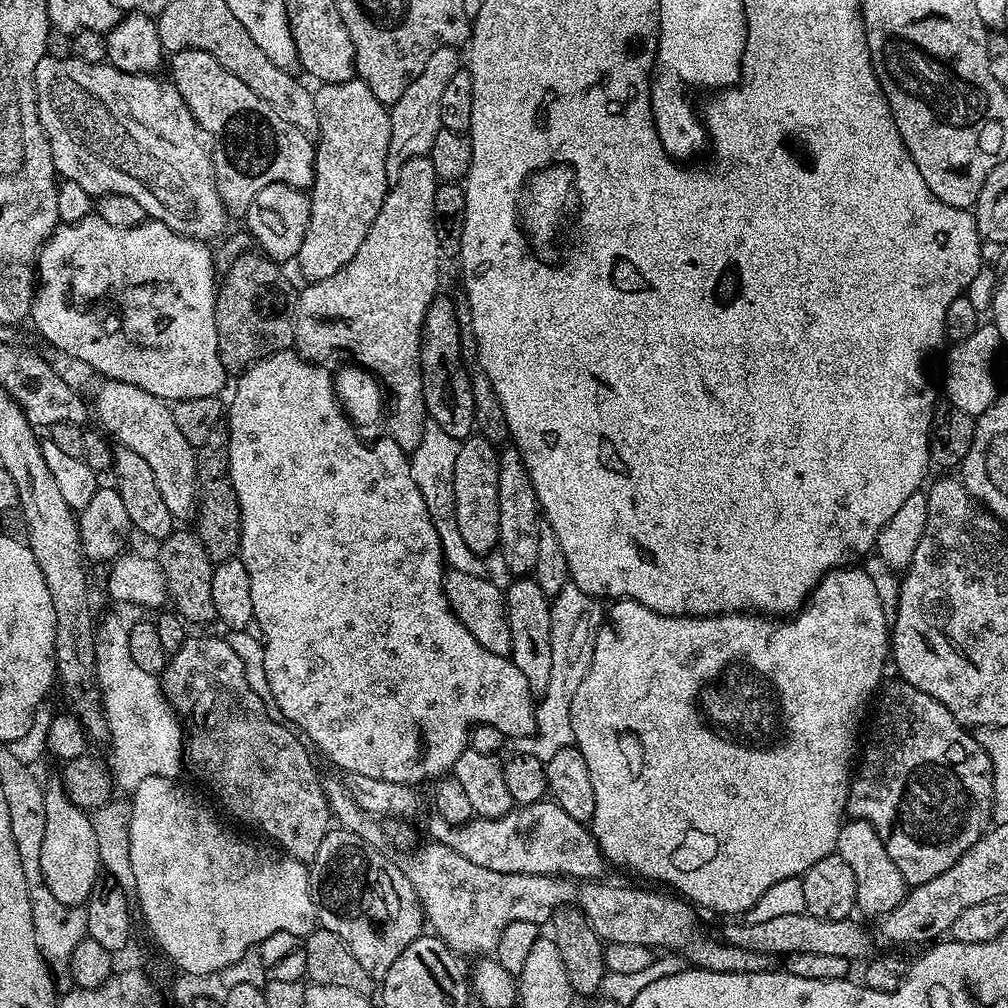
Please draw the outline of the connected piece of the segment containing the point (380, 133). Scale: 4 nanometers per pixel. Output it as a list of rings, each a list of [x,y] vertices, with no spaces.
[[[359,78],[338,82],[337,84],[320,84],[315,89],[314,95],[316,97],[316,109],[318,110],[318,122],[320,123],[320,135],[314,144],[316,149],[316,176],[312,179],[310,189],[312,213],[310,214],[310,226],[306,226],[306,238],[302,238],[302,250],[298,250],[294,261],[295,267],[300,267],[301,274],[305,276],[303,279],[308,282],[330,278],[330,274],[338,274],[338,270],[342,270],[342,266],[346,266],[346,262],[350,262],[350,258],[354,258],[354,254],[358,254],[358,246],[362,246],[374,218],[378,218],[378,210],[382,210],[382,202],[390,187],[386,174],[386,158],[390,146],[390,126],[392,125],[389,109],[382,102],[378,102],[378,98],[374,98],[370,86],[366,86]]]

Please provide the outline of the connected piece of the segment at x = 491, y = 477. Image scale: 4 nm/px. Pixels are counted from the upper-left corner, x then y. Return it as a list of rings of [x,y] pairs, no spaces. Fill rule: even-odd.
[[[473,434],[460,441],[458,459],[454,461],[454,506],[458,514],[458,530],[474,554],[481,558],[499,545],[498,538],[498,466],[500,452],[487,438]]]

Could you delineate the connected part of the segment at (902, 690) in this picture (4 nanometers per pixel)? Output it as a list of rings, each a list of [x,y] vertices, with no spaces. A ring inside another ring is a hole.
[[[899,678],[893,680],[893,684],[885,683],[879,693],[880,709],[876,712],[876,725],[869,730],[868,741],[865,744],[863,741],[862,744],[864,757],[861,760],[859,757],[858,760],[858,768],[861,768],[861,772],[857,771],[852,778],[852,785],[848,791],[847,815],[854,820],[870,822],[870,826],[874,826],[874,830],[878,830],[878,834],[884,839],[886,854],[890,854],[890,858],[894,858],[894,866],[898,866],[905,885],[915,886],[922,882],[930,882],[932,878],[938,878],[940,874],[946,874],[946,870],[950,870],[988,831],[990,821],[993,819],[992,763],[984,747],[976,740],[975,735],[960,721],[956,720],[954,714],[950,714],[950,710],[946,710],[946,706],[942,706],[942,702],[938,702],[938,698],[930,698],[930,694],[922,694],[922,690],[910,686],[905,680]]]

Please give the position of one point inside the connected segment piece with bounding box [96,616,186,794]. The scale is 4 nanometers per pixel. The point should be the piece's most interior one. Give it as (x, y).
(147, 737)

